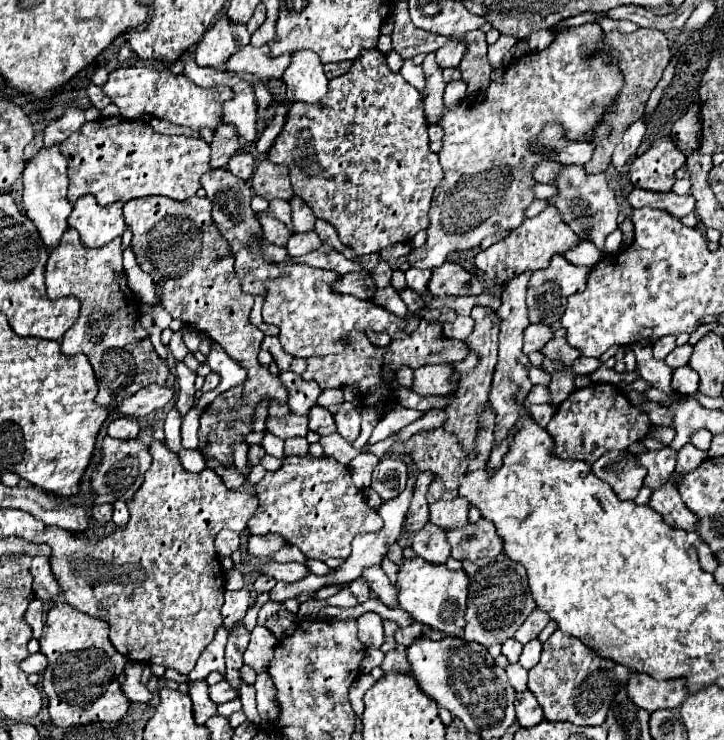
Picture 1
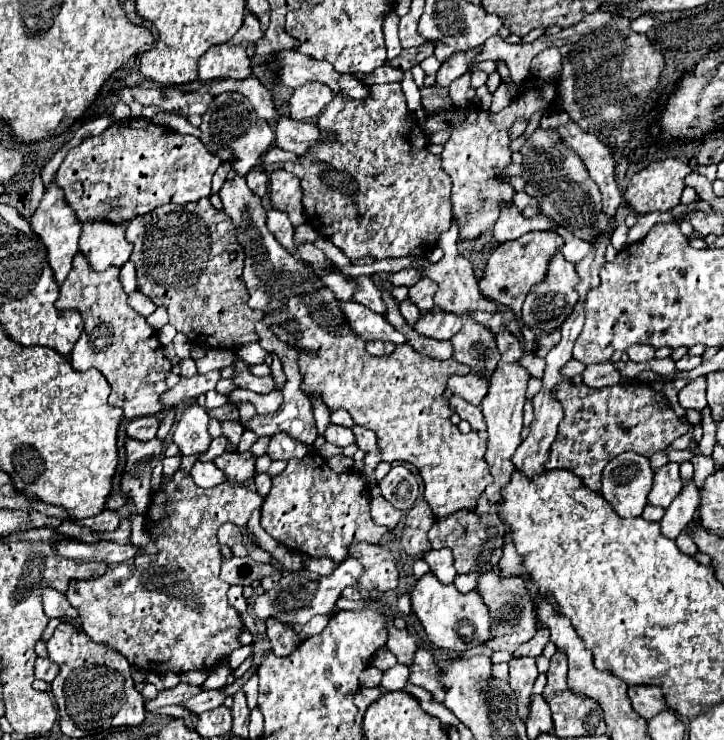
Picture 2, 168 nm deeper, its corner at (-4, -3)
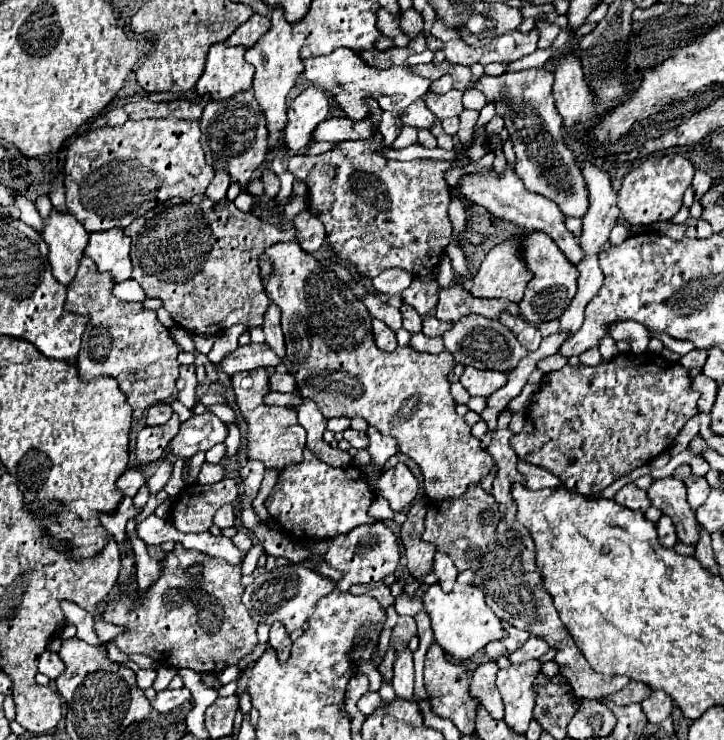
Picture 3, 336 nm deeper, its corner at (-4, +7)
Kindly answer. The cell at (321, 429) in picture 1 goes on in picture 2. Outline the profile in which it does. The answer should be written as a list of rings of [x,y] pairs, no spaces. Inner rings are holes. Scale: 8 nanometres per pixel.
[[[328,424],[326,426],[326,430],[324,430],[324,438],[326,438],[326,442],[330,442],[330,444],[336,444],[336,446],[350,446],[350,444],[354,444],[356,440],[354,440],[354,434],[352,434],[352,430],[350,428],[342,428],[342,426],[334,426],[334,424]]]

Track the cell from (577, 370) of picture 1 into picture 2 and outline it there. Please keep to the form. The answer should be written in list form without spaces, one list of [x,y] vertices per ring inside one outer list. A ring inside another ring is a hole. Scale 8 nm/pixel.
[[[572,358],[572,360],[562,368],[562,374],[564,374],[566,378],[574,378],[574,376],[580,376],[580,374],[584,372],[584,368],[586,368],[586,364],[582,364],[582,362],[578,362],[576,358]]]

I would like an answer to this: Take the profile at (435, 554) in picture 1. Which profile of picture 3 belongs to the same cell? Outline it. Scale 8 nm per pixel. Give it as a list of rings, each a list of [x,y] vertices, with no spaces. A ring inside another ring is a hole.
[[[436,552],[436,556],[434,556],[434,574],[438,576],[438,582],[440,582],[442,590],[450,592],[454,582],[456,582],[458,570],[454,568],[452,560],[444,552]]]

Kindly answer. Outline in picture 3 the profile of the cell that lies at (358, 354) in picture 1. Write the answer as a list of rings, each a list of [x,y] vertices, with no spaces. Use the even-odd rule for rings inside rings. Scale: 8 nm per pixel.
[[[280,242],[266,248],[272,260],[272,274],[264,280],[268,298],[282,310],[282,330],[286,336],[286,358],[292,362],[290,374],[296,378],[302,398],[310,398],[318,404],[326,418],[346,416],[364,418],[378,432],[398,438],[402,454],[410,456],[424,474],[424,490],[432,500],[448,500],[464,496],[470,482],[480,482],[494,466],[492,456],[480,448],[480,440],[472,436],[470,426],[456,414],[456,402],[450,394],[448,372],[454,366],[450,352],[420,354],[406,348],[384,352],[376,346],[372,334],[372,322],[362,300],[334,276],[332,270],[322,266],[314,256],[304,252],[298,242]]]

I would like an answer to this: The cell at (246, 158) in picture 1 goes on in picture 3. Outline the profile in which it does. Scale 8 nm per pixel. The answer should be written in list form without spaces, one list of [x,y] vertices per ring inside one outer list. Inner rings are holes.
[[[264,170],[262,184],[264,184],[264,194],[268,198],[276,198],[278,196],[278,192],[280,192],[280,180],[278,180],[278,176],[272,170]]]

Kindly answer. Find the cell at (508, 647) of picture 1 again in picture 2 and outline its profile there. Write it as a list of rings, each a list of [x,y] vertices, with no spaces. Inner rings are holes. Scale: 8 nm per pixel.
[[[512,658],[510,660],[510,688],[518,694],[518,714],[528,716],[528,704],[532,698],[532,684],[538,676],[534,658]]]

